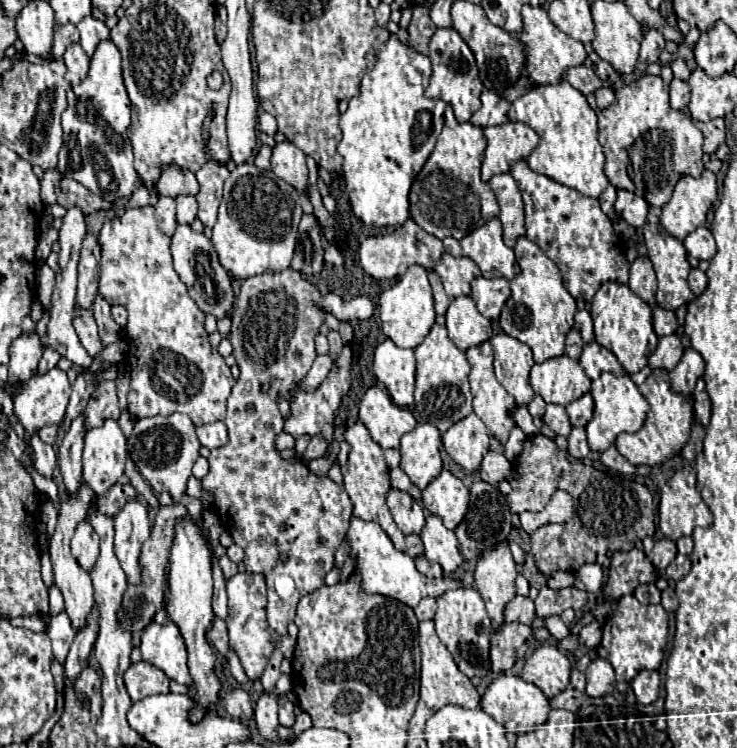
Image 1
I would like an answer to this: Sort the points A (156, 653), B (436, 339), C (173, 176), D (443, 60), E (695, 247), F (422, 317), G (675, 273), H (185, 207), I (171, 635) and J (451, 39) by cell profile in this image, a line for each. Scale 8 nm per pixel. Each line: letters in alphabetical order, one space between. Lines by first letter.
A I
B
C
D J
E
F
G
H

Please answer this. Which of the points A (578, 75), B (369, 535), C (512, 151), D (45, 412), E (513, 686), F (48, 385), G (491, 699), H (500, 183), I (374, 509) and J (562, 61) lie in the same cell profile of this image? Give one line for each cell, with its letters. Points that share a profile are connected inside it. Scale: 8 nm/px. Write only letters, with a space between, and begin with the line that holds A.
A
B
C
D F
E G
H
I
J

